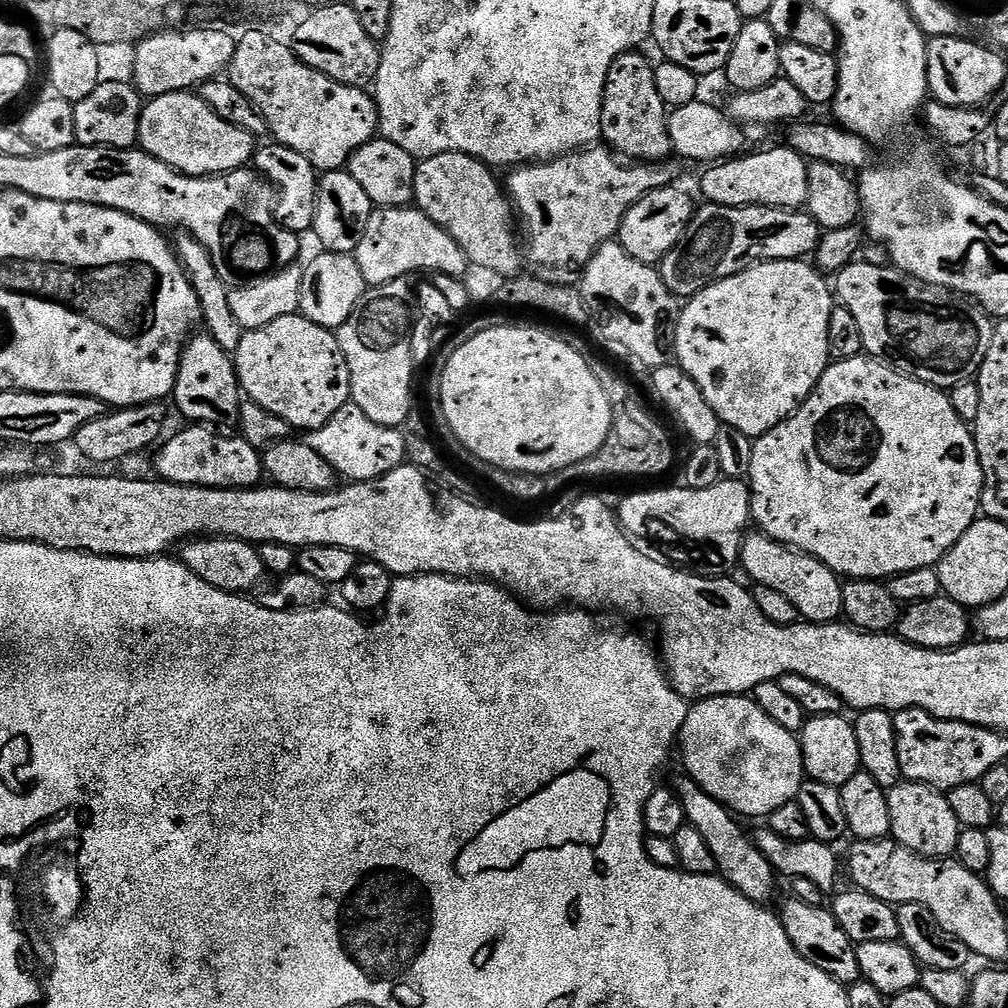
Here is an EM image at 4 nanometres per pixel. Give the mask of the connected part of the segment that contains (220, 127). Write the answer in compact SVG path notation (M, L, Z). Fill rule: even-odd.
M175 92L151 97L140 109L139 147L187 176L219 176L236 172L253 159L257 141L246 130L230 126L198 94Z

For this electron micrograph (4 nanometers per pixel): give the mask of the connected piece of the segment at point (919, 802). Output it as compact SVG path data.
M902 782L887 789L887 793L892 827L891 839L906 846L906 850L931 860L942 860L955 853L962 829L958 818L954 818L954 810L950 810L950 802L945 793L928 784L911 782Z

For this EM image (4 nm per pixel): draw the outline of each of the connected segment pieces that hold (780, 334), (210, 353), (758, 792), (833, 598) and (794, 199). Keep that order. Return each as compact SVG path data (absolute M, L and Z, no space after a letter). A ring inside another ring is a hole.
M807 259L802 260L766 260L763 264L754 264L743 272L734 274L725 280L719 280L708 288L703 288L698 295L691 297L681 307L680 319L676 322L676 343L674 345L674 360L680 365L680 369L694 382L698 382L698 390L710 402L714 414L718 414L721 425L742 430L742 434L750 437L761 436L774 426L778 426L783 420L788 420L799 408L808 401L808 395L815 390L816 383L822 378L822 374L828 369L830 357L828 355L828 339L830 338L830 314L834 307L834 292L826 281L825 273L813 266Z
M196 334L184 345L176 375L176 385L171 394L176 408L192 426L207 426L213 430L232 430L240 423L242 393L236 377L233 357L214 338Z
M748 694L742 696L715 696L709 700L695 701L689 707L688 717L680 731L678 752L684 755L683 771L691 776L692 781L698 786L702 786L702 790L707 796L714 798L720 804L723 804L729 812L740 818L745 818L744 816L760 816L760 818L766 818L770 814L774 814L774 810L778 810L778 806L786 806L786 802L796 799L796 796L800 792L800 787L802 787L806 779L804 775L804 759L802 758L802 750L800 749L797 733L791 732L790 730L782 730L782 726L778 726L778 722L770 719L762 711L762 706L758 706L751 695Z
M756 530L744 537L744 545L740 548L740 564L753 578L755 585L771 586L774 591L783 594L793 604L794 610L798 610L801 621L834 624L844 616L844 584L841 577L818 562L818 558L787 548Z
M768 148L765 152L752 152L749 156L737 155L723 162L713 163L700 180L700 192L710 204L727 208L762 206L763 208L791 208L800 210L808 203L809 161L793 148Z

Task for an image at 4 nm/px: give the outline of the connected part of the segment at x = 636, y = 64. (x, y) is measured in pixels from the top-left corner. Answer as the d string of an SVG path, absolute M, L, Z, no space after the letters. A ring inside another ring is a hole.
M636 50L622 54L610 66L604 87L600 134L603 143L625 161L664 162L673 155L668 133L669 109L665 108L662 98L658 98L653 61L640 54Z

